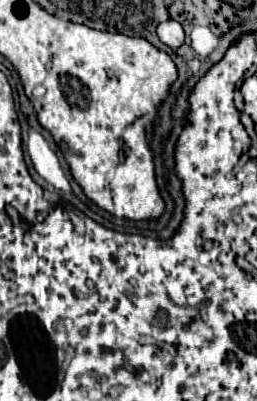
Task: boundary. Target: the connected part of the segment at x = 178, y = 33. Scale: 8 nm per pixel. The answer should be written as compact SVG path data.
M175 20L161 22L161 24L157 26L157 34L159 34L161 42L167 44L169 48L179 48L179 46L183 46L183 44L185 44L185 38L187 38L183 26L181 26L179 22L175 22Z

